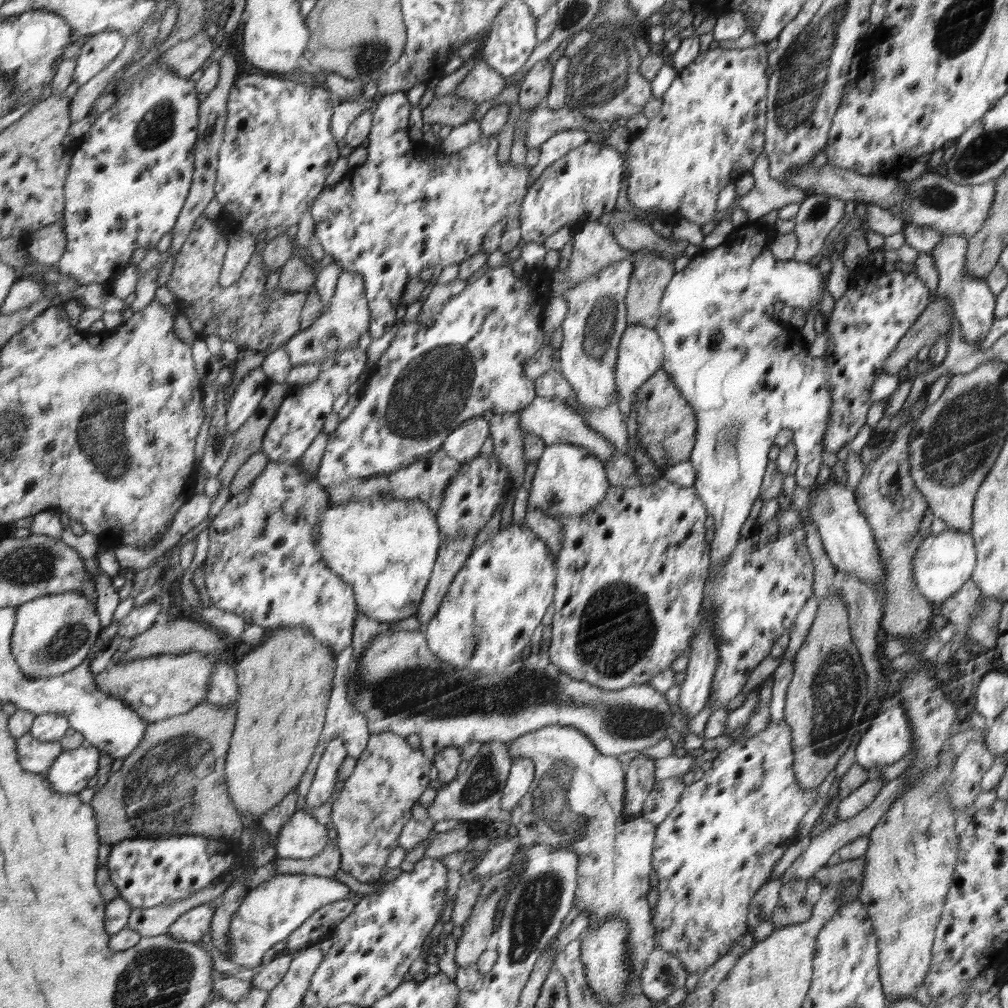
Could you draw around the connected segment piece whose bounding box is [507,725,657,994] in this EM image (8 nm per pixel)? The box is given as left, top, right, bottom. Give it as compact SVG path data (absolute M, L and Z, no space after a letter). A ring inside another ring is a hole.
M550 725L537 731L519 736L507 743L510 756L526 757L534 761L536 776L529 792L520 800L518 807L511 812L512 826L518 830L518 837L528 844L548 844L554 848L574 849L581 858L578 866L579 890L576 892L575 905L579 912L590 914L588 926L599 920L607 920L610 916L624 916L628 920L631 946L631 960L633 960L633 979L629 980L628 993L639 992L639 975L645 970L649 956L656 948L656 932L650 917L650 904L646 899L646 892L650 890L648 876L652 872L653 852L656 850L657 826L652 825L643 817L628 818L625 813L624 772L614 756L606 756L583 733L574 727Z

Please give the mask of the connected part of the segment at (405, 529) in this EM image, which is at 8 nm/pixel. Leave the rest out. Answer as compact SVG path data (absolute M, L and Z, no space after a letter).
M372 495L368 499L353 500L348 503L330 503L329 507L321 512L320 516L320 539L317 544L320 544L321 556L324 557L328 567L336 572L346 584L353 585L354 592L357 593L358 609L362 614L373 618L381 623L392 624L400 622L403 618L409 618L417 615L421 608L421 600L425 594L425 588L429 584L429 579L432 578L433 568L437 562L437 555L440 552L441 543L444 542L444 532L441 532L437 524L436 514L426 503L414 499L413 501L401 501L394 495Z

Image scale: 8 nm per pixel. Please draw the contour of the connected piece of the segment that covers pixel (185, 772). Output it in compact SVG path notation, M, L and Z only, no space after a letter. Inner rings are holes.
M208 700L188 714L152 723L142 744L127 759L122 768L96 793L91 804L101 822L102 845L116 845L126 840L158 837L204 835L220 841L241 839L244 831L240 814L230 796L227 763L230 756L230 736L236 730L236 702L230 708Z

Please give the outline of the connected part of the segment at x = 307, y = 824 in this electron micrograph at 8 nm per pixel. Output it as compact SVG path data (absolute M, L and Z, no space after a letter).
M296 810L290 822L282 826L276 840L275 854L282 859L313 859L333 841L333 833L319 824L310 813Z

